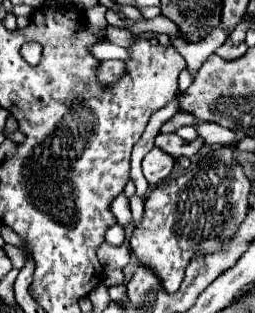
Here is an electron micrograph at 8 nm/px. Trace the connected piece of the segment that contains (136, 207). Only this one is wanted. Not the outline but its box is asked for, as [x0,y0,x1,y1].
[129,195,144,225]

